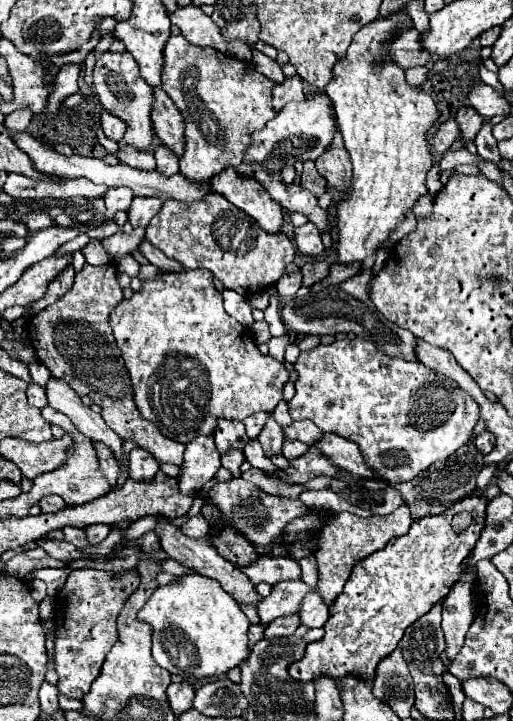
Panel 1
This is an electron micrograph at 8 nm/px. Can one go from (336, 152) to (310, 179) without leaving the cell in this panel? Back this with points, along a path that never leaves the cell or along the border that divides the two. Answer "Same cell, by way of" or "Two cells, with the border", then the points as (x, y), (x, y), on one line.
Two cells, with the border (315, 162), (317, 171), (319, 171), (321, 177), (325, 178), (326, 185)

